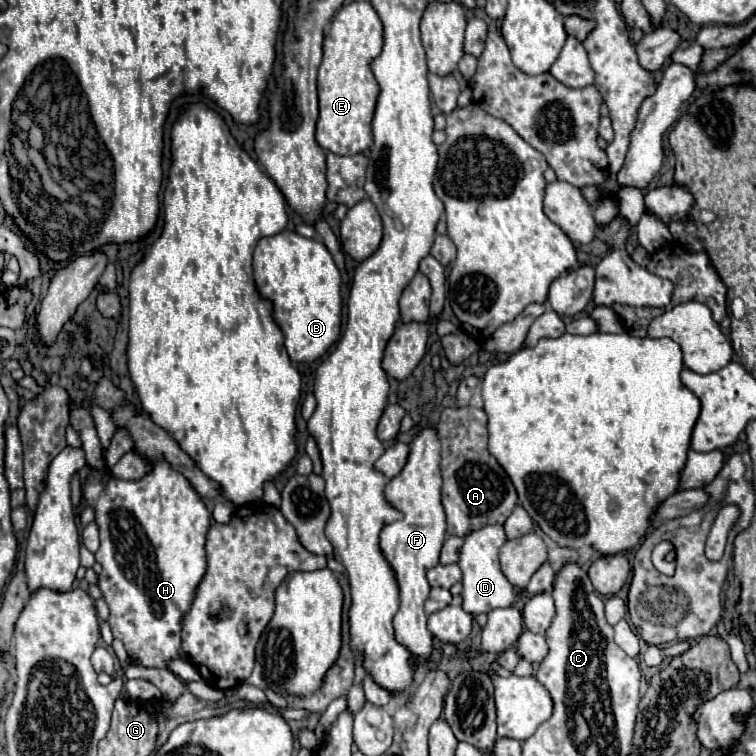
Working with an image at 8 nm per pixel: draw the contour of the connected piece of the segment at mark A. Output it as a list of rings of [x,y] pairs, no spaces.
[[[462,406],[446,408],[440,414],[436,424],[438,440],[442,444],[442,506],[446,510],[448,534],[464,538],[466,534],[486,526],[486,524],[504,524],[504,520],[514,510],[518,496],[502,466],[488,452],[488,430],[486,430],[486,412]]]

